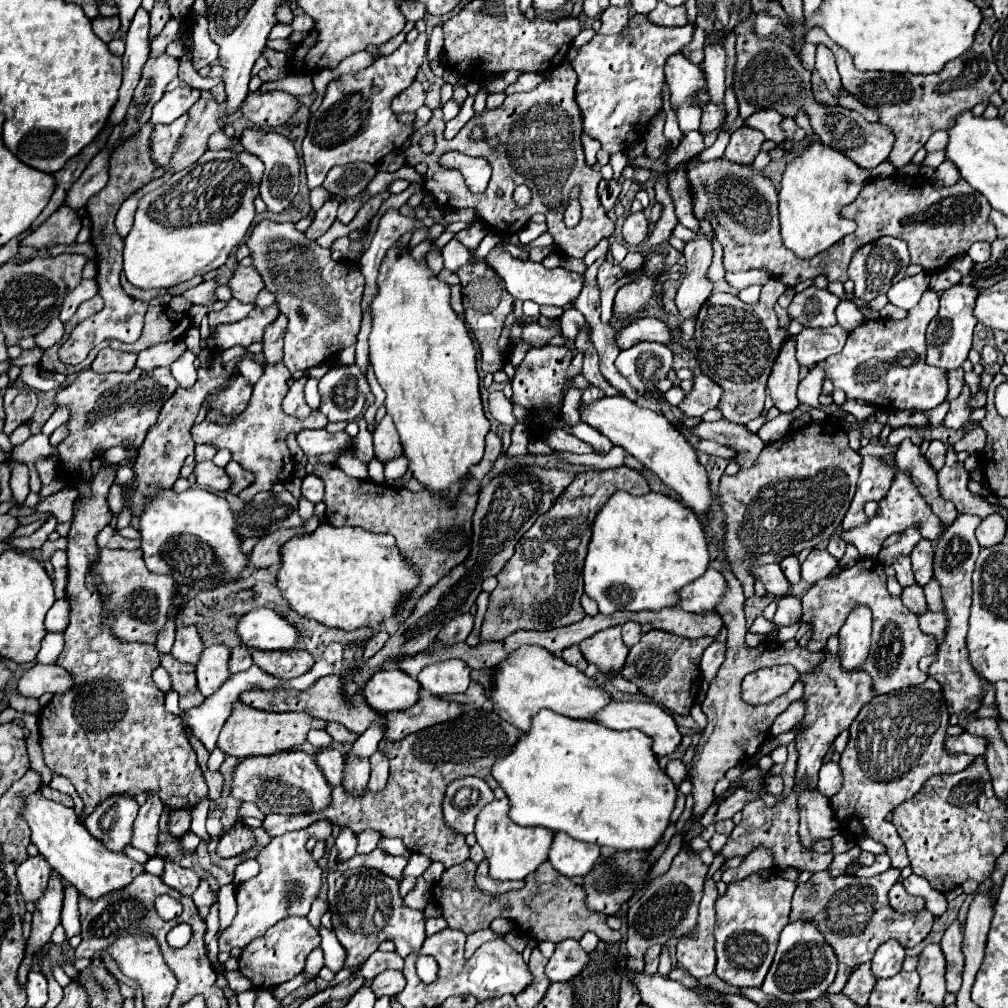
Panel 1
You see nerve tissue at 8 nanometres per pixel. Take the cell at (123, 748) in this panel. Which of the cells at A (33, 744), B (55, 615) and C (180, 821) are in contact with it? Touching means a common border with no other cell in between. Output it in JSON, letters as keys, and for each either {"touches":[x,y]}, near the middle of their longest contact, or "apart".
{"A":{"touches":[43,755]},"B":{"touches":[69,613]},"C":{"touches":[180,809]}}

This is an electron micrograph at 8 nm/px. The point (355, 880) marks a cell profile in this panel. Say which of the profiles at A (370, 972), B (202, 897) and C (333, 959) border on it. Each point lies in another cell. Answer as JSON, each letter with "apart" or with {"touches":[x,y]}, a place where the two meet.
{"A":{"touches":[370,955]},"B":"apart","C":{"touches":[342,945]}}

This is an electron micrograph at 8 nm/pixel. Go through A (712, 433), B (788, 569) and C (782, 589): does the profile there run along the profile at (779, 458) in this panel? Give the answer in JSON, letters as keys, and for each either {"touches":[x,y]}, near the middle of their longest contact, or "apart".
{"A":{"touches":[756,459]},"B":{"touches":[787,555]},"C":{"touches":[761,565]}}

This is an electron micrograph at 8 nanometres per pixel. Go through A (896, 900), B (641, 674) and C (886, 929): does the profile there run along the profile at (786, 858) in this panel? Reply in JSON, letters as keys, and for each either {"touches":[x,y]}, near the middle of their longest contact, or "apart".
{"A":"apart","B":"apart","C":{"touches":[820,870]}}

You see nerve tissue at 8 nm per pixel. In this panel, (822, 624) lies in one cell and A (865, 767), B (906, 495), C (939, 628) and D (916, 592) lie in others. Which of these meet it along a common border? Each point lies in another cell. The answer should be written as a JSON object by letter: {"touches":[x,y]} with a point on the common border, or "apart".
{"A":{"touches":[903,687]},"B":{"touches":[868,557]},"C":{"touches":[926,633]},"D":{"touches":[908,608]}}

